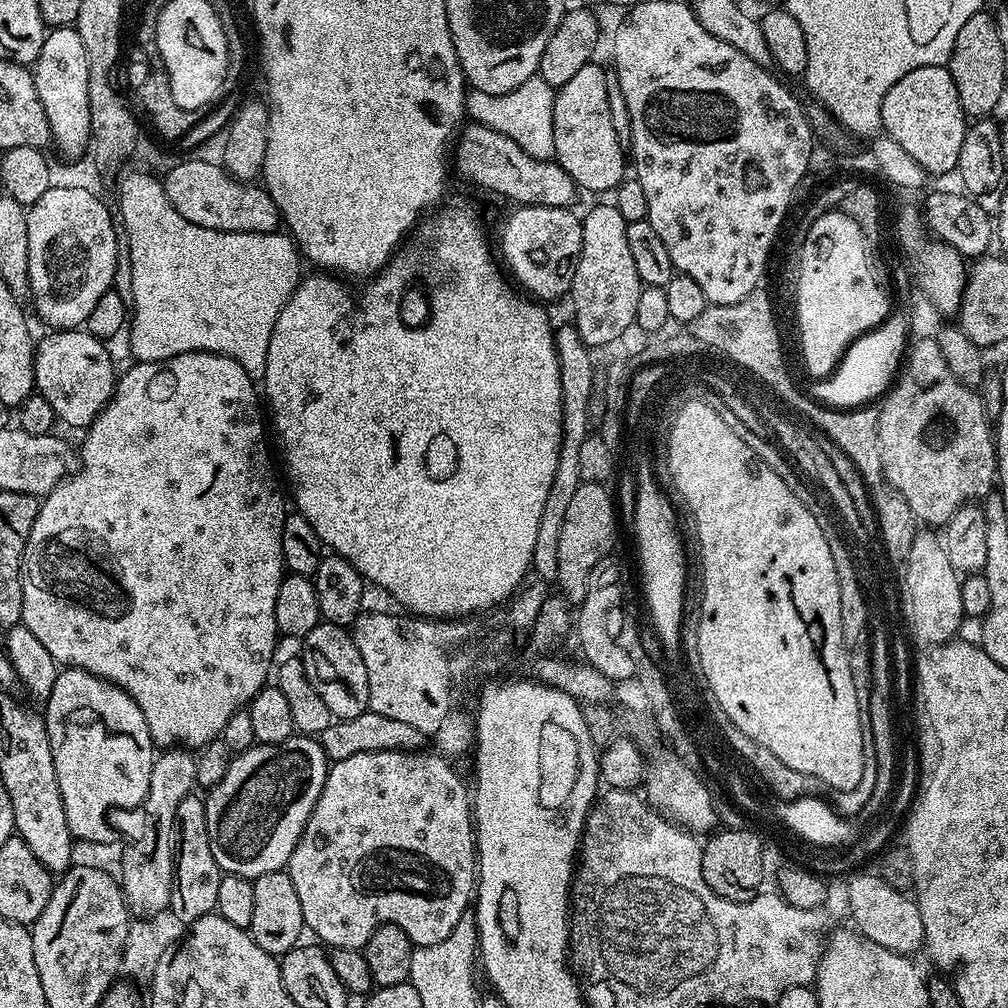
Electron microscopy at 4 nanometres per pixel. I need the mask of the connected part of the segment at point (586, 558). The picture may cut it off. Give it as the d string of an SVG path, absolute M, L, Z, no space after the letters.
M580 483L578 490L574 490L574 498L570 501L570 507L566 509L566 518L562 522L562 535L558 537L558 570L555 583L560 584L559 595L572 606L583 604L592 582L592 572L606 559L611 553L608 551L616 544L618 508L616 504L612 505L612 496L604 487L603 483Z

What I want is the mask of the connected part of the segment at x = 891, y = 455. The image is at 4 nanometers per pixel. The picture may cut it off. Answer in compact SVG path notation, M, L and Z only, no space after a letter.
M935 338L920 340L907 349L906 359L882 403L878 408L878 438L884 479L887 487L893 488L910 506L921 525L946 525L963 504L979 501L993 491L998 480L996 442L993 421L984 409L984 397L977 389L968 388L954 378Z

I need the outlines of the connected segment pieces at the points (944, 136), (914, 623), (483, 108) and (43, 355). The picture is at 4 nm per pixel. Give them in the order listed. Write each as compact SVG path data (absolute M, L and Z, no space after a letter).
M943 64L938 66L922 66L918 70L910 70L906 78L898 78L890 90L886 90L886 98L882 98L881 129L918 166L922 166L933 177L943 172L956 172L958 154L961 153L962 140L966 129L966 117L958 102L958 90L954 86L954 78Z
M920 530L914 538L914 546L910 546L910 558L903 565L904 593L899 593L898 600L904 603L904 620L912 631L912 636L923 646L947 644L966 620L962 610L962 590L960 589L961 573L950 566L950 558L946 558L943 539L931 536L931 531Z
M539 74L526 78L518 90L510 90L510 94L482 94L482 90L472 88L464 97L467 115L475 123L490 126L490 130L498 130L498 134L506 134L530 154L530 158L551 160L556 155L554 150L554 98L556 89Z
M52 330L47 334L41 344L39 341L35 345L35 391L54 406L57 421L64 423L65 420L72 428L87 430L116 389L118 368L112 365L109 345L86 330Z

